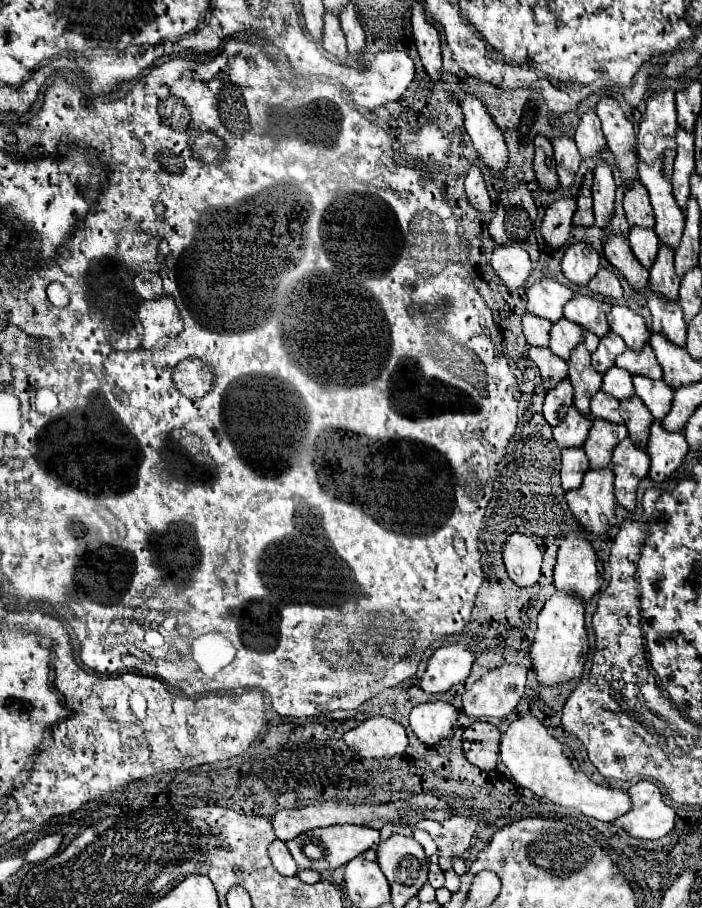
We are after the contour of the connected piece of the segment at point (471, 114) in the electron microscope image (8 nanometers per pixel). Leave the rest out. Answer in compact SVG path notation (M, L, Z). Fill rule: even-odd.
M465 96L461 106L465 114L465 130L473 140L479 160L491 170L491 174L501 174L507 168L509 160L503 132L495 126L485 106L479 104L475 96Z

